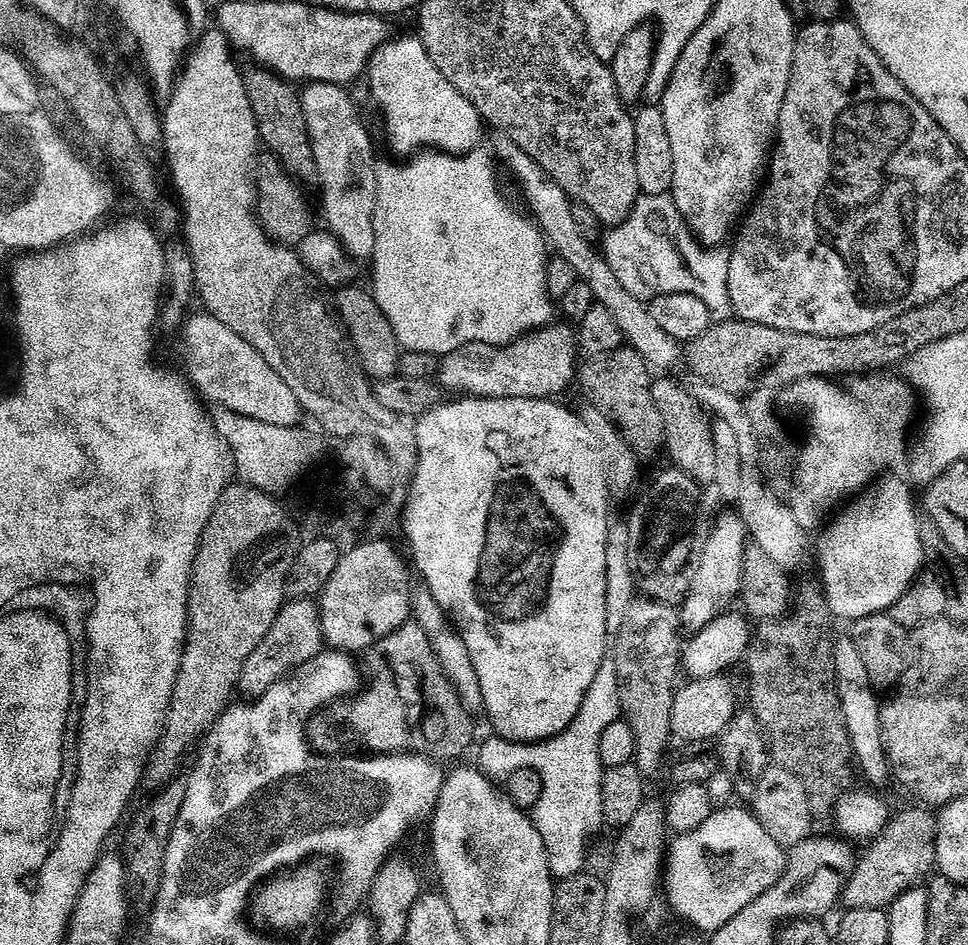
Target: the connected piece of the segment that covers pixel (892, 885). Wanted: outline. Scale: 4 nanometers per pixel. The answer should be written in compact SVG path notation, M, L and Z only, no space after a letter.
M915 807L904 808L897 816L895 813L884 831L867 845L868 853L857 859L854 874L842 893L845 909L888 910L900 895L923 885L933 875L936 868L937 817L931 816L927 807Z

